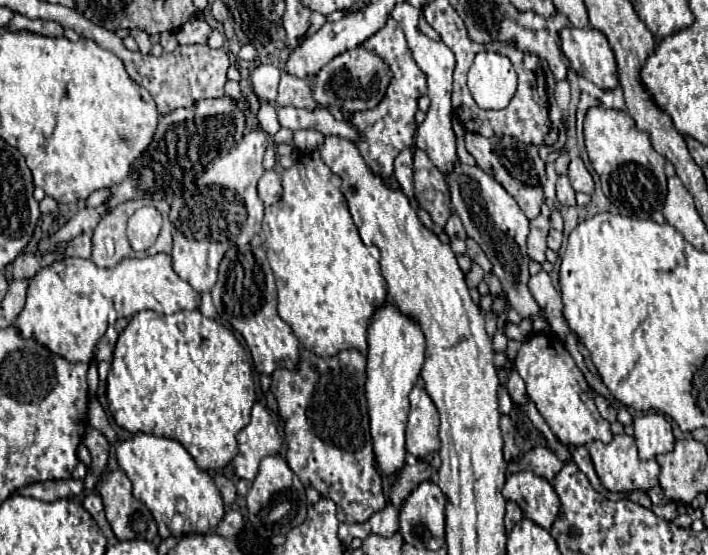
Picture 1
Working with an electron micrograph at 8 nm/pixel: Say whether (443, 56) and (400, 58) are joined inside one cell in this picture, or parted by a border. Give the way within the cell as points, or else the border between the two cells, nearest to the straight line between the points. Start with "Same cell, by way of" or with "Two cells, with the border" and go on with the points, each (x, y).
Two cells, with the border (390, 16), (399, 24), (400, 30), (403, 30), (411, 57), (417, 64), (417, 67), (425, 74), (428, 89), (427, 96)

